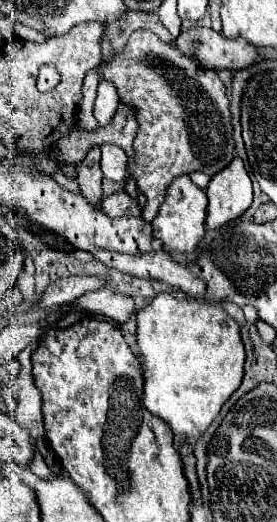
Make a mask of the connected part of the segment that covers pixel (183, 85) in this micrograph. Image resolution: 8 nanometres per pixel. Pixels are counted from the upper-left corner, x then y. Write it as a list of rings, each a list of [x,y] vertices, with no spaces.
[[[135,31],[129,37],[129,43],[123,53],[117,53],[111,65],[103,67],[103,79],[115,83],[121,101],[131,103],[137,107],[137,121],[139,129],[133,141],[135,159],[129,163],[129,175],[135,175],[137,187],[143,191],[147,203],[143,207],[143,219],[153,221],[169,183],[175,177],[189,175],[193,171],[207,173],[213,177],[221,169],[225,169],[233,161],[235,141],[231,137],[231,113],[229,113],[229,99],[227,89],[213,69],[199,69],[193,59],[187,59],[173,43],[163,43],[151,31]]]

